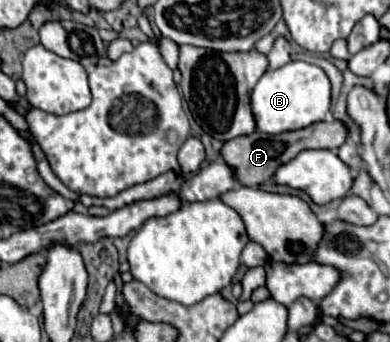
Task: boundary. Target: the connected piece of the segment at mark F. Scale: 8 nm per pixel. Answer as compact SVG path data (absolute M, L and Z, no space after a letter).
M332 120L332 122L316 122L310 124L306 128L300 130L292 130L292 132L282 132L276 136L264 134L264 132L254 132L250 136L238 136L230 142L224 144L222 148L222 156L228 164L234 164L234 168L238 168L238 182L246 184L246 186L260 186L264 182L268 182L276 170L286 164L288 160L292 160L294 156L298 156L302 150L308 148L328 148L328 150L338 150L348 136L348 128L340 120Z

